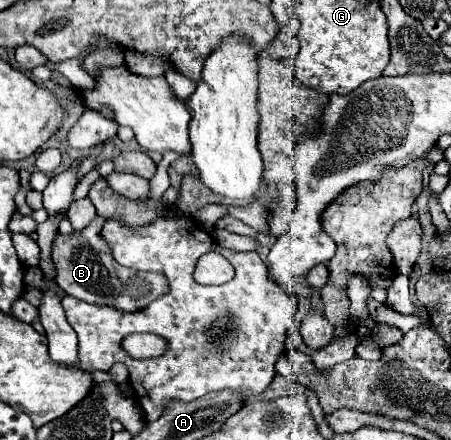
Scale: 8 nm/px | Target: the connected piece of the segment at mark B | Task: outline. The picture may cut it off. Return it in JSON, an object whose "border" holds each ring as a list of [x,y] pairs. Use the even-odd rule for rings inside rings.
{"border":[[[96,218],[88,228],[72,232],[72,234],[56,234],[54,248],[52,248],[52,260],[56,266],[56,284],[74,298],[80,298],[84,302],[92,302],[96,306],[110,306],[116,310],[126,312],[138,312],[144,306],[148,306],[158,294],[168,290],[166,278],[162,274],[152,272],[136,272],[126,270],[126,282],[118,276],[120,264],[112,260],[112,250],[108,248],[108,242],[104,242],[100,230],[102,230],[104,218]]]}

